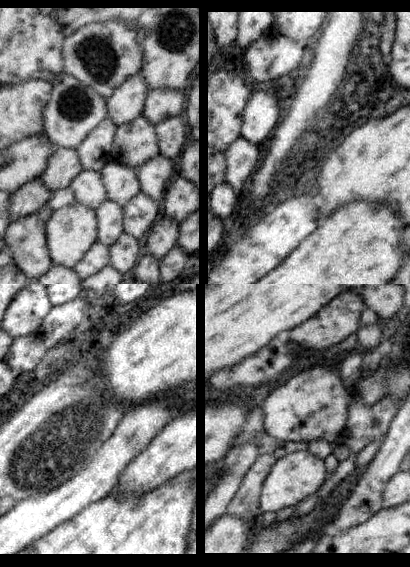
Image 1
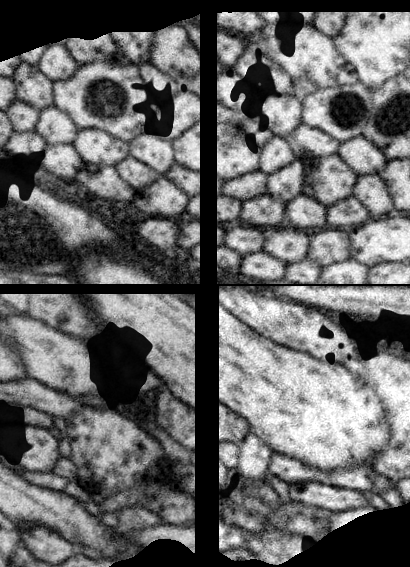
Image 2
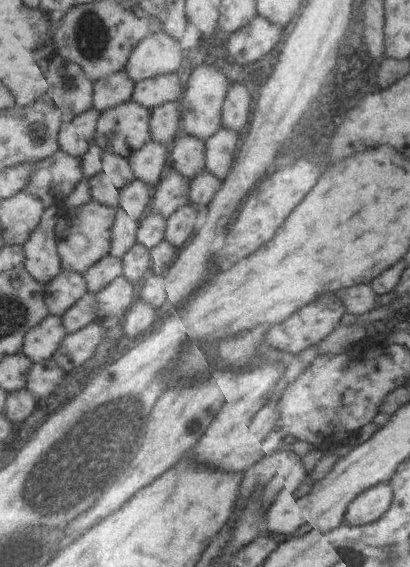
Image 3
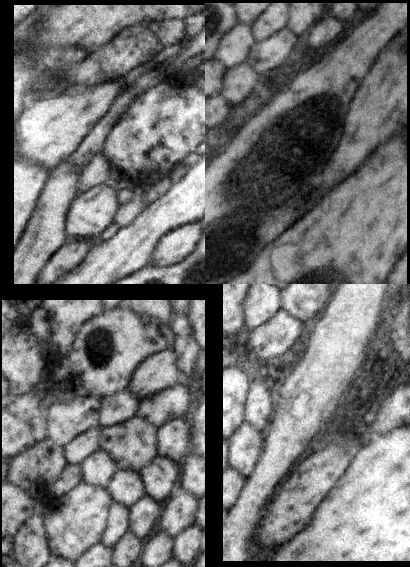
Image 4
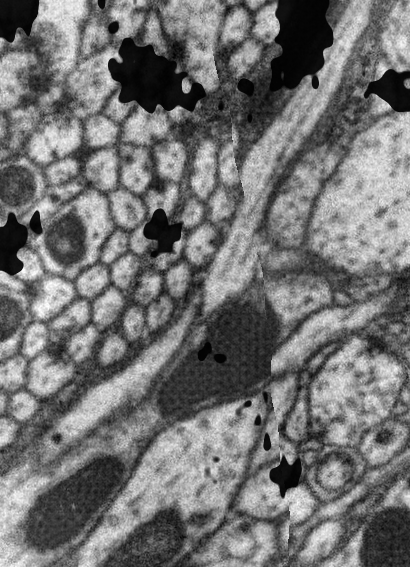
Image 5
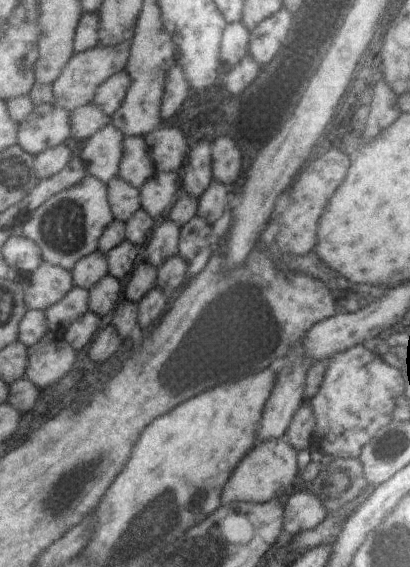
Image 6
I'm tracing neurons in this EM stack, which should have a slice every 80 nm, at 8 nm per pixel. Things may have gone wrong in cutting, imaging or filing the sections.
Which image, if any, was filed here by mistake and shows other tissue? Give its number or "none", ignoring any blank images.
none

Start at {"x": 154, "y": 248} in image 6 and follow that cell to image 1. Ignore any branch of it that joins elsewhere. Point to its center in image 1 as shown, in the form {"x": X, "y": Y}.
{"x": 185, "y": 197}

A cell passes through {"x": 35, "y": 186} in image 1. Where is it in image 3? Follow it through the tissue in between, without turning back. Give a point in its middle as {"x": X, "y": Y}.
{"x": 21, "y": 216}

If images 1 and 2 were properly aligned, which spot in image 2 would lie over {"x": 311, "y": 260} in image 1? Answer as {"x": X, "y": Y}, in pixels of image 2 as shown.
{"x": 289, "y": 369}

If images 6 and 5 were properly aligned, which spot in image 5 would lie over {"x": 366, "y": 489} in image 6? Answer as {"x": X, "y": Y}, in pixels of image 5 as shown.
{"x": 364, "y": 476}

